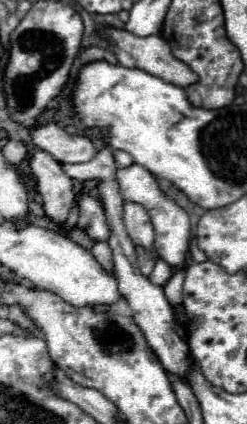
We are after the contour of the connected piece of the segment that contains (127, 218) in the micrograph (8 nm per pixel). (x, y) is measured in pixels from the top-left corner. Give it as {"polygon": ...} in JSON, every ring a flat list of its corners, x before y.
{"polygon":[[124,202,124,226,130,236,130,240,138,246,144,246,146,250,154,250,154,228,150,226,150,218,142,206,136,202]]}

